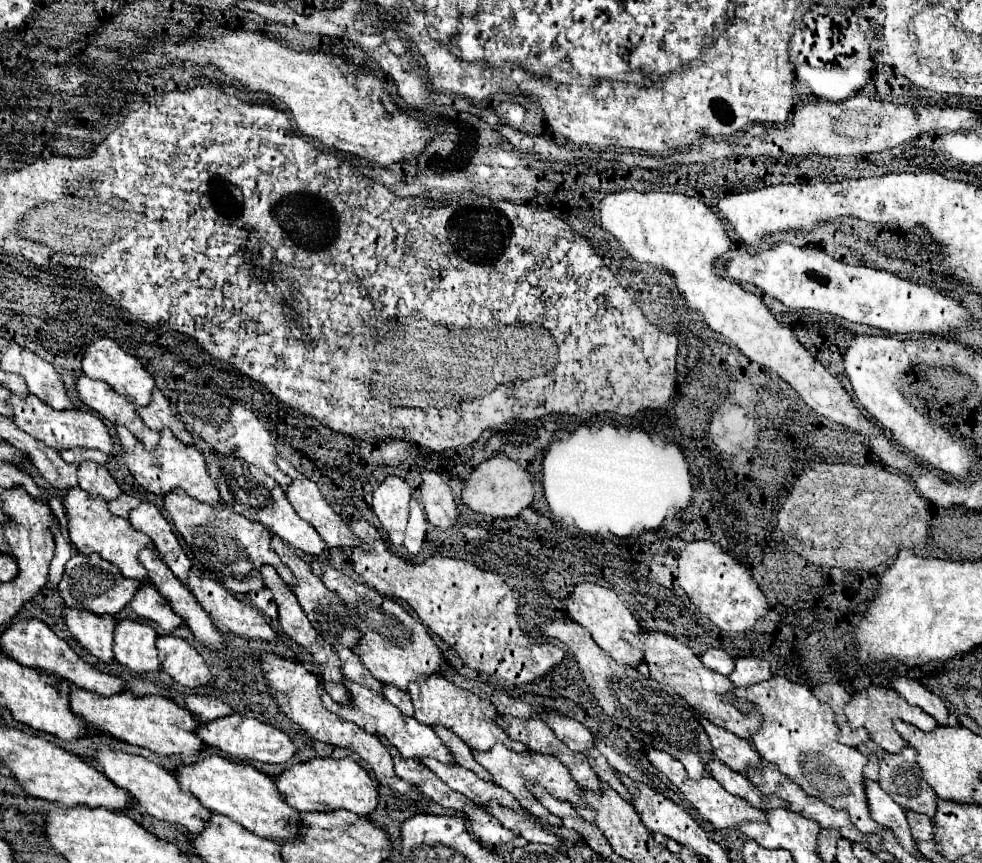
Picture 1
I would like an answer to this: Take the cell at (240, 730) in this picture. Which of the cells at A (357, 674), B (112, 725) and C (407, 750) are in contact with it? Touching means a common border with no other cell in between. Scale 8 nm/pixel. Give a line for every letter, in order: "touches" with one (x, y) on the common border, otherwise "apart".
A: apart
B: touches (198, 736)
C: apart

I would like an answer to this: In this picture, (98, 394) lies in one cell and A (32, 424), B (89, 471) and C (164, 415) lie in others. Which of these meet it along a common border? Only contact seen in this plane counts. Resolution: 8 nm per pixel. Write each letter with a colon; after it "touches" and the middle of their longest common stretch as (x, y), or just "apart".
A: touches (97, 414)
B: apart
C: touches (144, 422)

